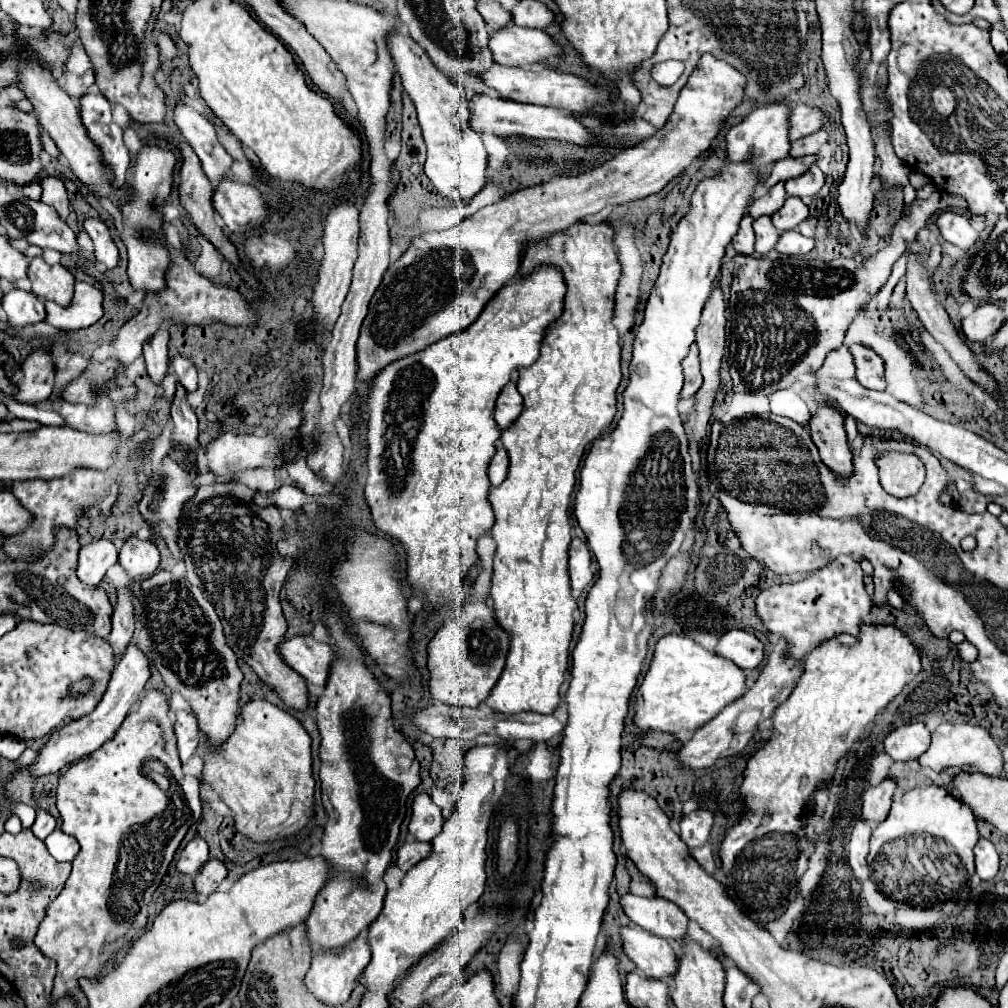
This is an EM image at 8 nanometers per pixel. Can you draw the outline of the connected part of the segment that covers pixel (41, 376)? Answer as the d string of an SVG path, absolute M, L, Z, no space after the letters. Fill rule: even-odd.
M46 352L30 354L20 370L22 374L14 382L18 392L12 394L12 400L26 404L38 404L48 400L48 396L54 390L54 364L50 360L50 354Z

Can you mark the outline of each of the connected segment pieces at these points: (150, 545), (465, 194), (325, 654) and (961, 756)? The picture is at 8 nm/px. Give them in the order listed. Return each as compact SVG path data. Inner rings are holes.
M132 536L124 542L118 562L132 580L144 580L156 572L160 552L152 540L138 540L136 536Z
M394 32L394 36L388 38L388 46L392 58L396 60L404 90L418 110L420 128L428 148L428 158L424 164L426 176L442 196L456 202L470 202L486 184L484 170L487 168L487 152L480 134L470 130L468 106L460 88L456 88L448 76L436 70L426 52L418 48L408 34Z
M292 636L278 644L278 652L308 684L316 688L326 686L328 670L334 660L334 652L326 642L318 642L312 636Z
M944 722L932 732L932 742L928 750L918 758L922 768L930 768L934 772L980 772L986 776L1002 774L1002 752L996 742L988 734L988 730L970 724L950 724Z

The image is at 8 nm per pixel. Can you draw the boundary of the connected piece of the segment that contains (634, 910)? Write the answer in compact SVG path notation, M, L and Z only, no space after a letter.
M626 894L622 898L622 908L636 926L654 936L680 942L688 934L686 914L666 898L642 898L636 894Z

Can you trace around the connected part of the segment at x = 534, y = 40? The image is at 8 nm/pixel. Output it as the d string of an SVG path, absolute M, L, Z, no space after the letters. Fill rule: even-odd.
M510 24L490 34L490 52L502 66L524 66L560 56L562 48L544 30Z

